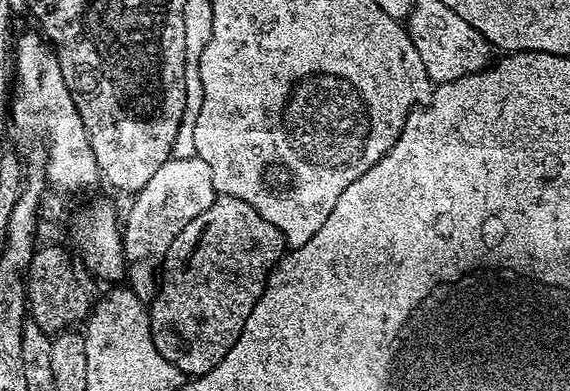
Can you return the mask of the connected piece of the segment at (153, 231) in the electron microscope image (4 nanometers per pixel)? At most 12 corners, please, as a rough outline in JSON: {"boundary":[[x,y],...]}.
{"boundary":[[171,156],[133,194],[128,287],[154,300],[168,247],[215,199],[199,157]]}

